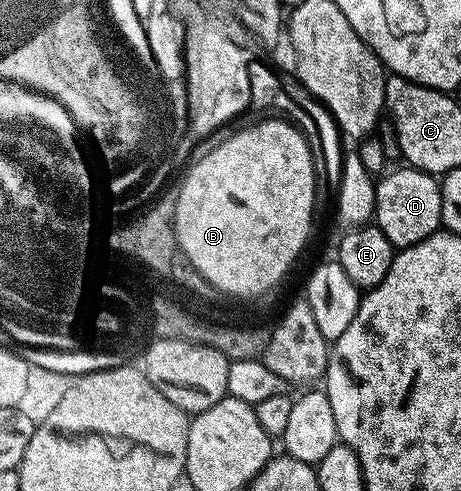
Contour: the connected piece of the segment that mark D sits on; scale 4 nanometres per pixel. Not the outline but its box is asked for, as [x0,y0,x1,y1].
[375,167,442,250]

